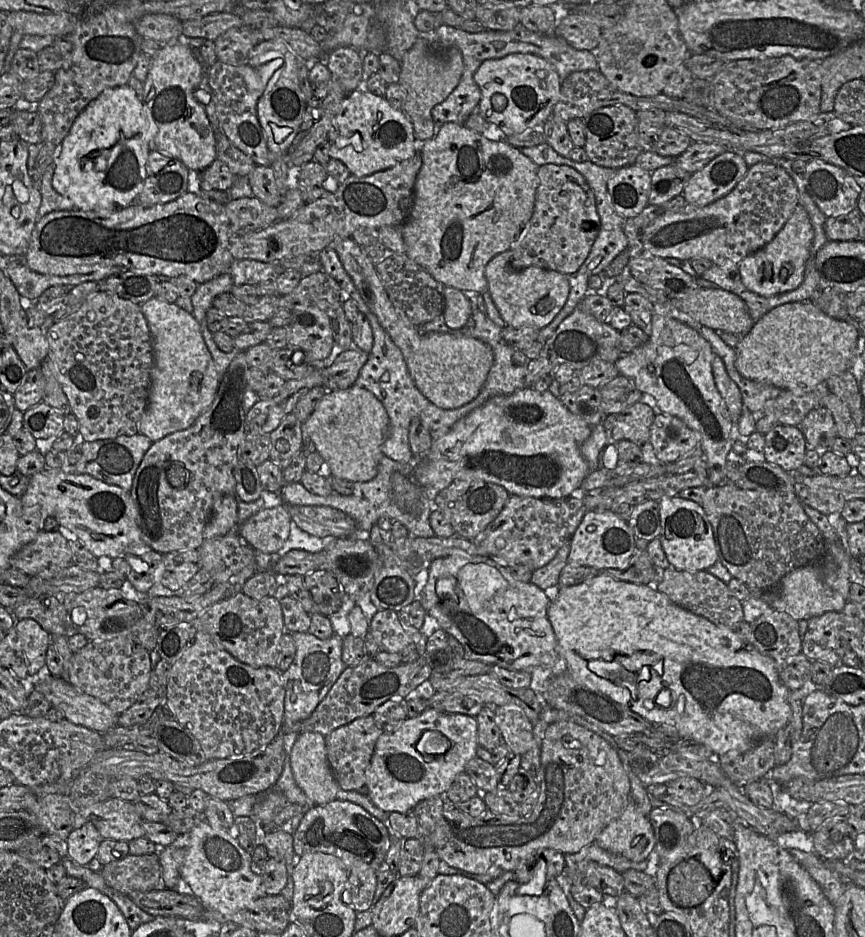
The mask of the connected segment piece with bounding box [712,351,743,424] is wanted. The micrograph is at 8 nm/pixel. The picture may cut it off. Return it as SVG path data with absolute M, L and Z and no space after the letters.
M714 351L712 369L716 387L725 401L730 418L737 424L743 409L741 392L737 384L729 377L723 360Z

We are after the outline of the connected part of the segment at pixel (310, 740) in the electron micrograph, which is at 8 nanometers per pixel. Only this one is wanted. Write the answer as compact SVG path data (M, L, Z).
M299 734L291 748L290 764L296 784L313 804L323 805L336 799L340 787L330 768L322 734Z

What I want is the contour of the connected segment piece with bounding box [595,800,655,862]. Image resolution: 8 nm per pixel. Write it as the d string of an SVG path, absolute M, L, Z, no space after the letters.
M631 800L621 816L601 831L595 843L614 854L641 862L655 849L655 835L649 818Z

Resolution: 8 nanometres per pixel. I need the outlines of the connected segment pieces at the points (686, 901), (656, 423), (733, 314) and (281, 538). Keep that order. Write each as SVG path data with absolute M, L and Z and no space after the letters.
M693 857L675 866L668 876L668 894L672 902L683 908L702 904L713 892L717 879Z
M661 412L654 417L649 442L659 462L666 464L679 460L700 445L700 435L681 419Z
M665 286L669 291L665 297L666 303L653 303L666 305L669 316L698 329L707 327L715 331L723 331L743 336L753 327L755 320L749 314L745 302L736 294L716 288L695 288L676 290Z
M285 504L264 508L240 527L239 534L254 550L277 553L289 537L291 516Z

